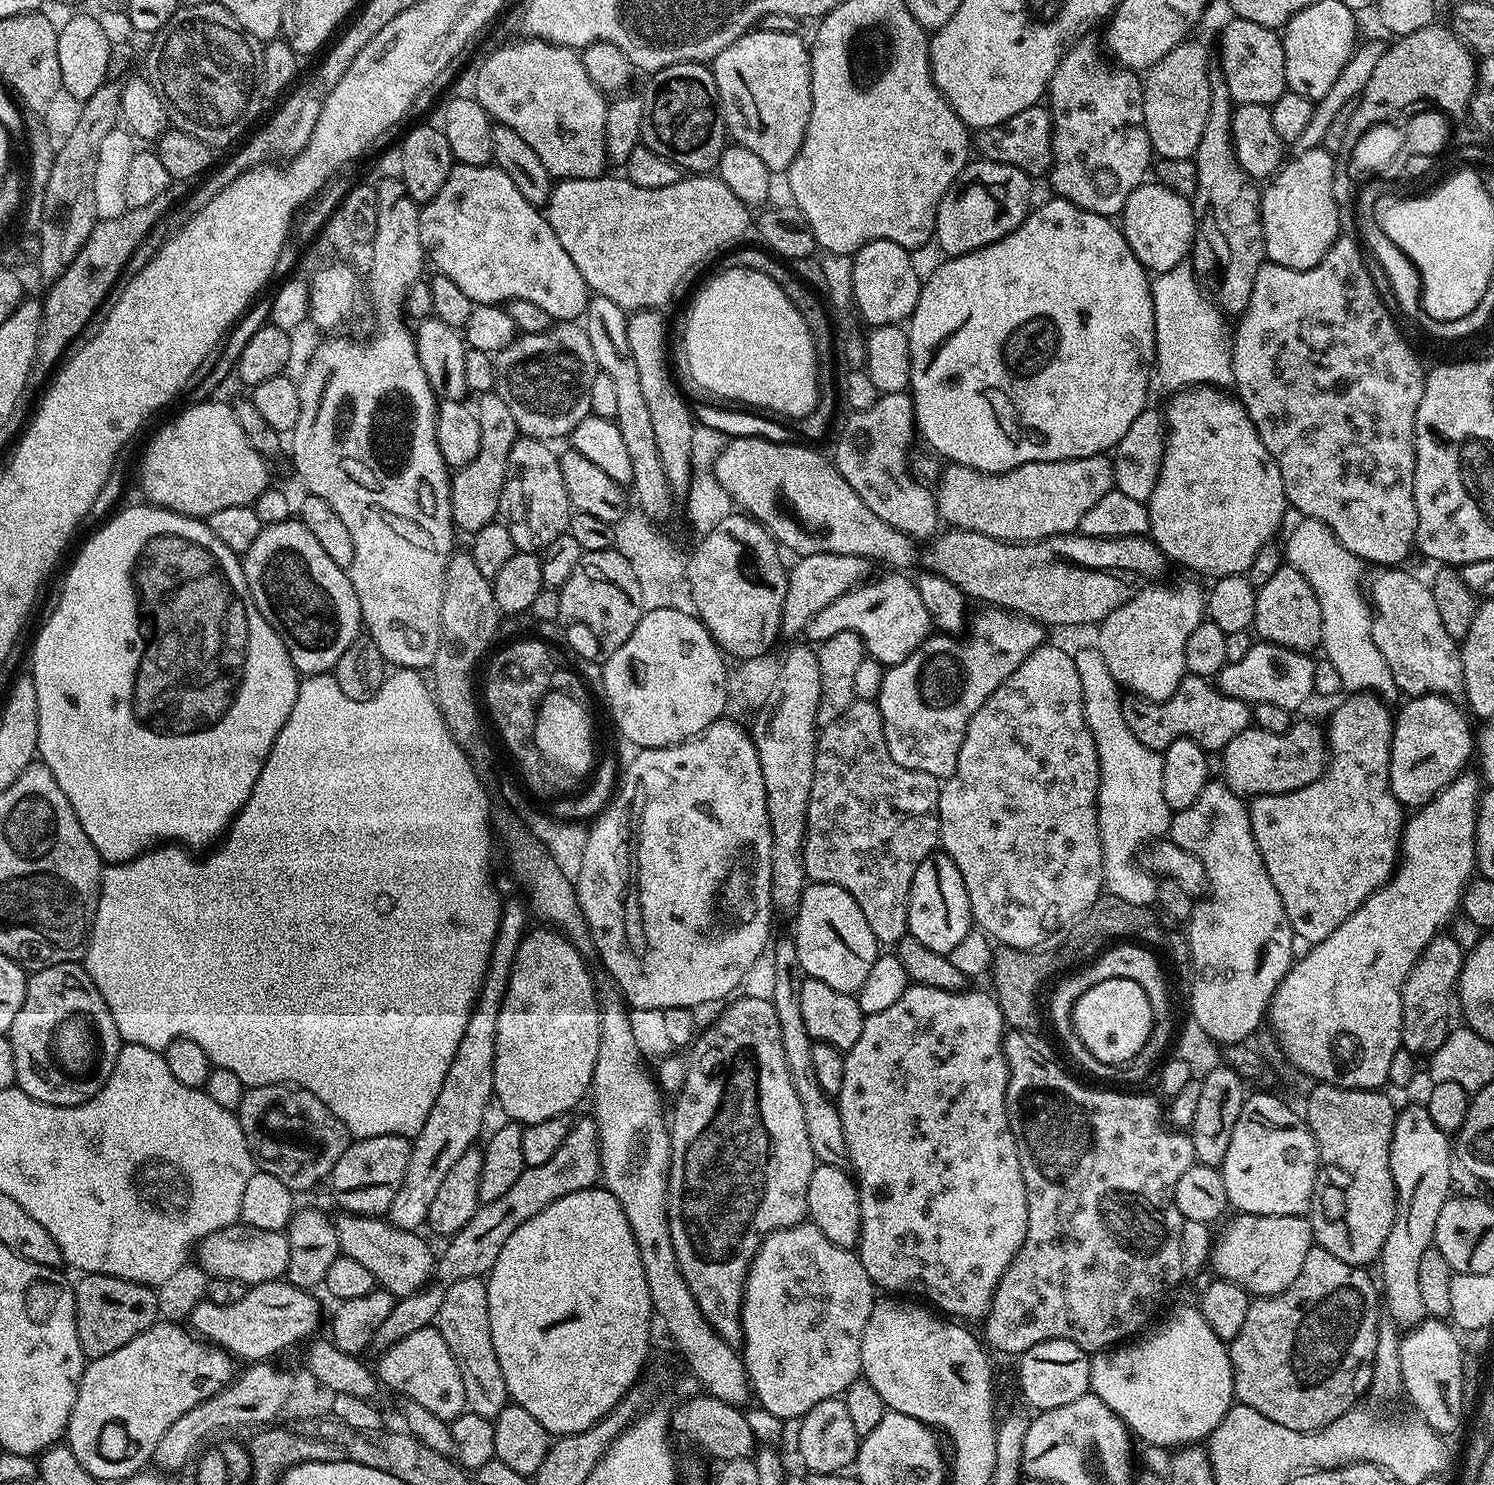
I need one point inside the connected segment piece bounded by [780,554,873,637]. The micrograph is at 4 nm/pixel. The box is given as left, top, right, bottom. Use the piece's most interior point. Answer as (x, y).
(814, 582)

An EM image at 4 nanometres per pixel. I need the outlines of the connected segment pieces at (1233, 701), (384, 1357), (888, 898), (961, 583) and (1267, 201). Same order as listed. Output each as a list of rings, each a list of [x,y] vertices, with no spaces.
[[[1191,674],[1185,675],[1178,690],[1174,690],[1174,694],[1170,694],[1170,698],[1149,702],[1142,696],[1128,694],[1121,699],[1120,705],[1122,706],[1122,718],[1126,718],[1126,726],[1130,726],[1134,738],[1138,738],[1138,742],[1142,742],[1142,746],[1159,753],[1163,753],[1165,748],[1179,740],[1193,740],[1198,742],[1198,746],[1202,746],[1205,752],[1219,753],[1232,739],[1238,738],[1238,734],[1242,734],[1242,730],[1246,730],[1253,723],[1252,708],[1244,701],[1225,695],[1211,679]]]
[[[429,1326],[422,1330],[414,1330],[414,1334],[406,1334],[394,1346],[379,1353],[380,1372],[378,1368],[378,1380],[381,1385],[393,1388],[405,1400],[419,1402],[420,1405],[426,1406],[426,1410],[431,1410],[433,1414],[438,1414],[438,1418],[446,1421],[454,1421],[467,1409],[466,1390],[462,1386],[462,1374],[458,1374],[458,1362],[454,1362],[454,1354],[450,1354],[450,1346],[446,1346],[446,1338],[435,1328]]]
[[[853,700],[851,706],[842,714],[842,718],[834,718],[834,722],[823,725],[819,729],[816,742],[816,761],[814,762],[814,782],[810,790],[808,803],[808,829],[804,831],[804,874],[809,881],[817,884],[837,884],[862,906],[862,914],[866,914],[866,922],[870,930],[874,930],[876,943],[881,946],[895,946],[902,937],[908,935],[908,903],[910,890],[914,882],[914,870],[927,856],[937,851],[940,844],[940,786],[941,781],[930,774],[922,774],[918,770],[910,770],[906,766],[898,766],[894,758],[890,758],[890,750],[886,746],[884,727],[880,717],[880,709],[870,700]]]
[[[964,528],[944,531],[933,536],[927,545],[927,567],[931,571],[954,582],[954,586],[958,586],[958,590],[962,590],[964,595],[973,601],[984,600],[980,602],[988,606],[1007,608],[1009,612],[1028,616],[1045,626],[1061,624],[1064,628],[1072,628],[1075,624],[1099,625],[1100,621],[1118,610],[1118,606],[1125,604],[1141,588],[1157,583],[1163,577],[1160,575],[1164,572],[1164,564],[1166,565],[1164,553],[1151,539],[1144,536],[1094,538],[1067,532],[1045,540],[1031,540],[1028,544],[1014,544],[1007,540],[995,540],[986,534],[968,532]]]
[[[1321,146],[1314,150],[1306,150],[1292,157],[1281,167],[1275,176],[1263,185],[1260,194],[1260,221],[1264,235],[1264,255],[1278,266],[1286,266],[1290,270],[1310,270],[1326,258],[1330,246],[1341,235],[1340,208],[1334,198],[1332,182],[1337,175],[1333,153]]]

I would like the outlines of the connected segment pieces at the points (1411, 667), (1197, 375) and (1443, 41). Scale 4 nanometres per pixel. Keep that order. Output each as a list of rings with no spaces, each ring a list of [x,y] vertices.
[[[1392,566],[1387,570],[1377,571],[1380,573],[1372,580],[1370,607],[1374,613],[1372,617],[1374,646],[1382,650],[1382,658],[1386,658],[1386,666],[1390,666],[1390,674],[1394,674],[1396,687],[1405,697],[1459,697],[1464,691],[1464,671],[1458,641],[1450,638],[1450,634],[1446,634],[1446,626],[1442,626],[1442,618],[1438,615],[1438,606],[1434,603],[1431,587],[1425,581],[1423,584],[1418,577],[1400,571],[1404,570]]]
[[[1191,263],[1174,266],[1174,270],[1157,272],[1151,277],[1156,331],[1155,375],[1171,390],[1197,386],[1233,387],[1232,345],[1230,332],[1224,329],[1225,317],[1200,286]]]
[[[1434,22],[1392,43],[1396,44],[1389,48],[1387,45],[1381,51],[1378,66],[1374,66],[1374,74],[1370,74],[1370,82],[1366,82],[1355,101],[1348,123],[1349,141],[1355,142],[1376,124],[1395,121],[1399,112],[1415,109],[1425,103],[1423,100],[1429,100],[1429,105],[1452,118],[1469,115],[1472,96],[1476,92],[1478,60],[1451,27],[1444,25],[1443,28],[1440,22]]]

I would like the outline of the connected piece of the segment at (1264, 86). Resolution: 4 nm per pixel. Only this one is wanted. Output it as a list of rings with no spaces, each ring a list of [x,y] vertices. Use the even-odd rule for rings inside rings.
[[[1239,18],[1232,21],[1220,32],[1220,68],[1224,71],[1227,95],[1236,104],[1272,105],[1288,88],[1286,82],[1286,54],[1281,33],[1275,28],[1258,26]]]

